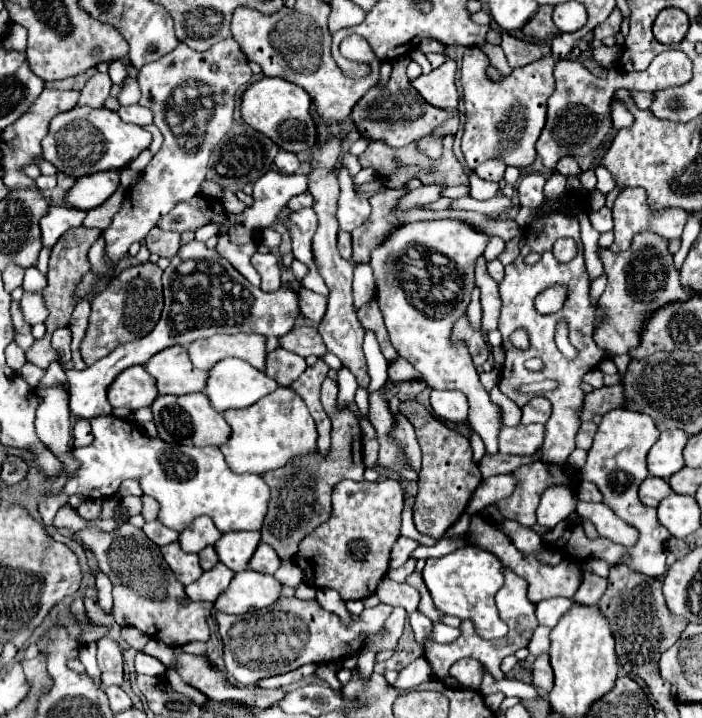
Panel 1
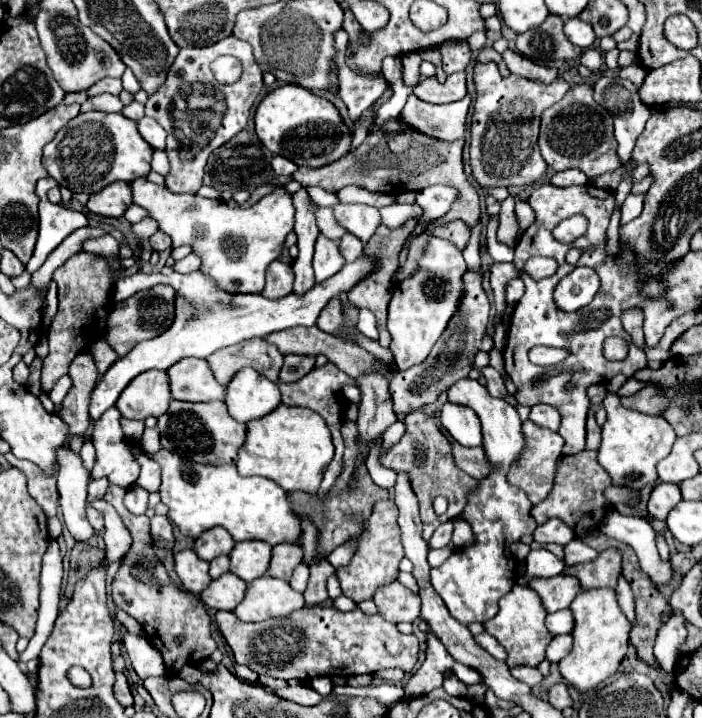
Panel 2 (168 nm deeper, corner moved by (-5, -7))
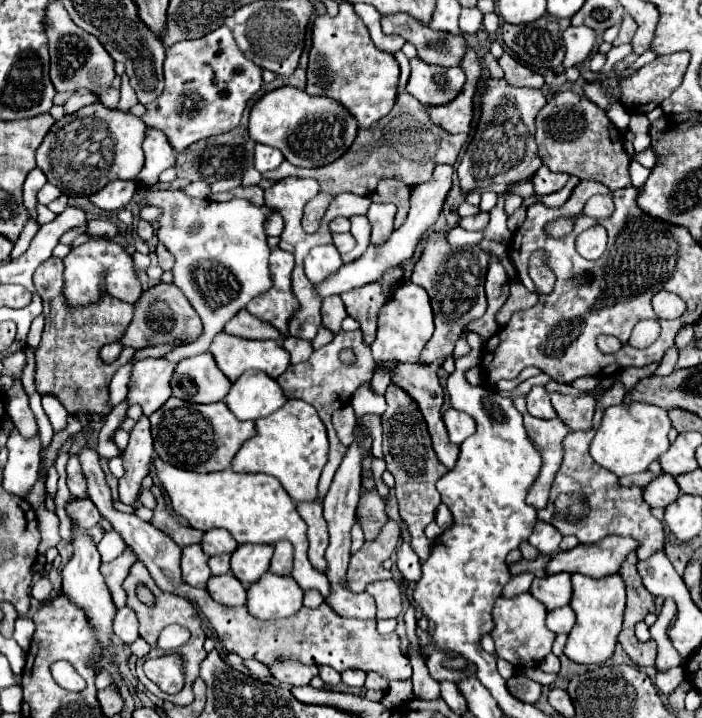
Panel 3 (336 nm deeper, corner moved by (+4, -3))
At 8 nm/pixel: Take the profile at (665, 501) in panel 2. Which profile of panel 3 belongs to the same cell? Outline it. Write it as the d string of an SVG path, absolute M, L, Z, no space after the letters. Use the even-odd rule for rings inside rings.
M661 474L655 480L651 480L647 484L647 488L643 490L643 500L651 506L651 508L665 508L669 506L675 498L679 496L679 486L675 482L673 476L669 474Z

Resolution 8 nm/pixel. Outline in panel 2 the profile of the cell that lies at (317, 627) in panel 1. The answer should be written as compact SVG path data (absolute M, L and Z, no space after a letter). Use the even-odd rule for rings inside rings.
M304 606L302 610L296 610L286 618L270 618L258 624L242 622L234 612L224 610L216 612L216 620L238 664L248 666L258 674L268 674L282 680L296 678L300 682L308 682L314 676L356 676L374 674L386 668L402 668L406 674L410 674L414 664L418 662L418 638L400 634L396 624L384 620L380 614L366 616L360 610L340 612L332 606Z

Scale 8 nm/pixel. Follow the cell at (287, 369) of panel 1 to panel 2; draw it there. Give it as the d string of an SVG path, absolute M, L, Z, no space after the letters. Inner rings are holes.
M288 354L284 358L284 366L280 370L280 382L296 382L296 378L306 376L314 368L312 356L296 356Z

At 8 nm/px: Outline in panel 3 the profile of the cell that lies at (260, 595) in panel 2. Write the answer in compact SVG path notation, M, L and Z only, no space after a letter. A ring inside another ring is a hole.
M265 572L247 588L247 610L257 620L289 618L303 606L303 590L291 576Z

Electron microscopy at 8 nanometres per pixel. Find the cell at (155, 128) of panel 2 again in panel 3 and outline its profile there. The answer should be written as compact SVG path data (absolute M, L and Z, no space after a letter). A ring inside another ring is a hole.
M147 128L143 152L145 152L145 168L137 176L137 184L143 184L143 188L147 188L159 182L159 174L163 170L175 166L175 152L171 150L167 136L157 128Z

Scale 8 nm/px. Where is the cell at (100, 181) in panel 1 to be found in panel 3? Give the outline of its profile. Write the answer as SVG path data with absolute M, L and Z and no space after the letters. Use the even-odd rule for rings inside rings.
M113 180L105 188L101 188L99 192L91 194L89 200L97 208L113 212L113 210L125 208L131 202L135 192L137 192L137 184L135 182L131 182L131 180Z

